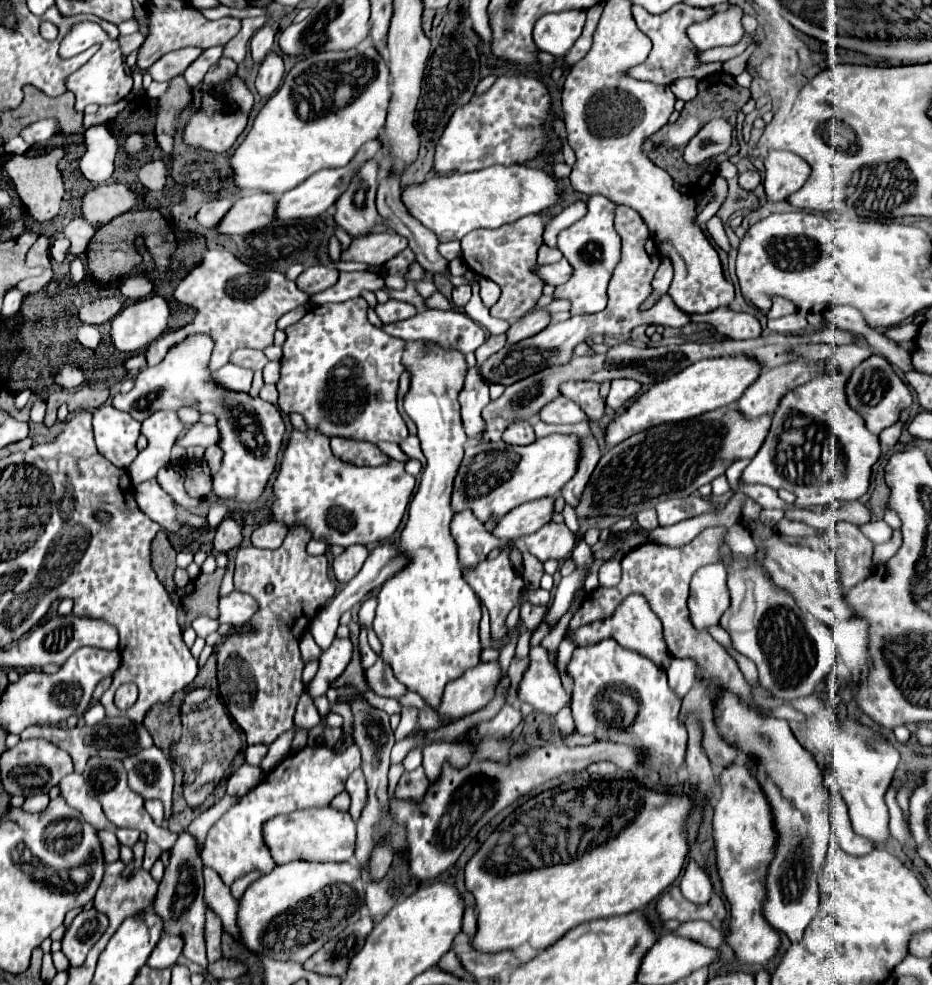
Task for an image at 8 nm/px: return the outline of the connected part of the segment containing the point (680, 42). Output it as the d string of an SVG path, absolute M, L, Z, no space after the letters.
M676 4L676 6L672 6L670 10L666 10L662 14L650 14L642 6L634 6L632 14L634 14L634 20L636 20L638 28L652 40L652 52L646 58L644 64L630 70L630 76L640 78L640 80L650 80L652 84L670 86L680 78L698 78L698 80L702 80L702 78L722 70L722 62L702 62L698 58L698 48L694 48L694 44L686 38L686 28L694 22L710 18L712 16L710 10L694 8L694 6L688 6L688 4Z

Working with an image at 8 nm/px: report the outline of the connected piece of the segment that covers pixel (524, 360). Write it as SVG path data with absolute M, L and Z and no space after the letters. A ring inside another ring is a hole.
M618 206L616 208L616 232L622 238L622 254L620 254L620 262L616 264L610 284L608 284L608 306L606 310L598 312L598 314L584 314L584 316L572 316L566 322L556 322L550 324L548 328L544 328L540 334L526 338L518 344L508 344L504 346L500 352L492 354L478 370L482 374L482 378L486 382L494 382L494 384L502 384L502 386L510 386L546 366L556 366L556 364L566 364L572 358L572 350L576 344L584 342L586 338L592 338L594 334L602 334L602 336L626 336L630 334L632 328L640 326L640 324L662 324L662 326L670 326L670 328L682 328L690 322L690 316L686 316L680 308L676 308L676 304L670 300L670 296L662 296L658 300L658 304L648 310L648 312L640 312L640 304L652 294L652 278L656 268L660 266L660 250L648 230L648 226L644 224L644 220L640 218L638 212L634 212L628 206Z

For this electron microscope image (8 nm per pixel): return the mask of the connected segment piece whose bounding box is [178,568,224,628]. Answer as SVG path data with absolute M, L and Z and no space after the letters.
M216 568L212 574L202 574L198 580L192 580L188 588L192 592L180 602L178 610L178 624L180 628L186 628L192 624L192 620L200 614L212 614L212 618L218 618L218 588L222 582L224 570Z

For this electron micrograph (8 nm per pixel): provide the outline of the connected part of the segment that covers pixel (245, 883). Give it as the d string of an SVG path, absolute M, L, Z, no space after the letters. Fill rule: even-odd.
M250 872L250 874L246 874L244 878L238 878L230 888L232 888L232 894L234 894L234 898L242 898L242 892L246 892L246 888L254 882L254 880L258 880L262 876L262 872Z

